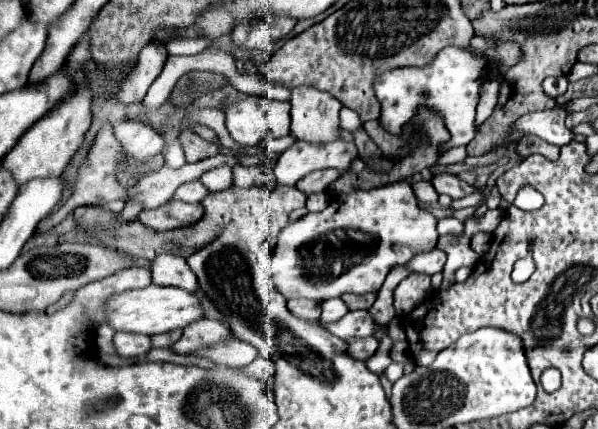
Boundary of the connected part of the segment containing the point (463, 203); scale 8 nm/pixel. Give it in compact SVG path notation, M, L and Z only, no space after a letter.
M480 189L478 193L474 193L474 195L468 195L468 197L464 197L464 199L458 199L458 201L452 201L450 203L450 209L462 209L462 207L470 207L470 205L478 205L480 201L484 199L484 191Z

